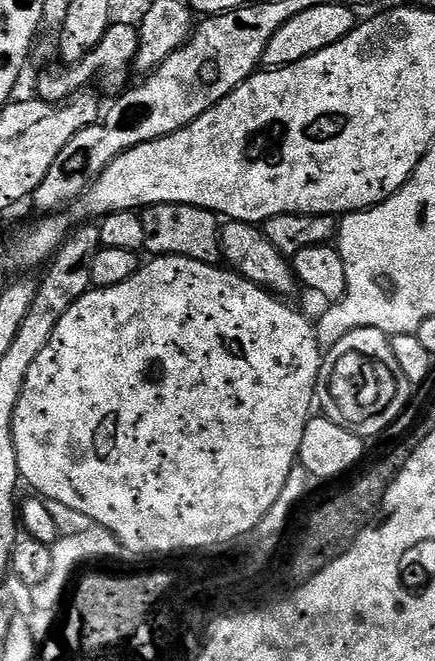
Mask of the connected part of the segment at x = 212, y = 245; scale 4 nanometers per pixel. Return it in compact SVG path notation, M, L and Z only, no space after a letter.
M151 204L140 212L142 231L146 233L145 253L157 256L185 256L203 264L221 263L221 221L217 213L189 204Z

